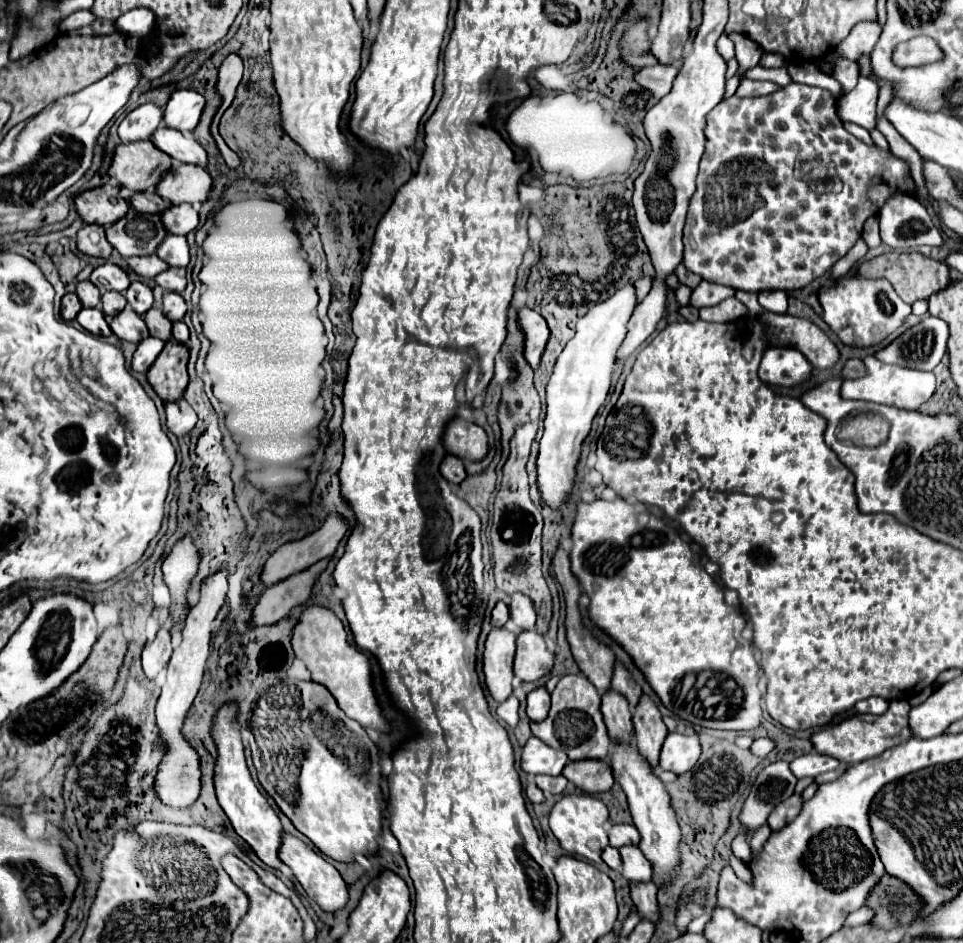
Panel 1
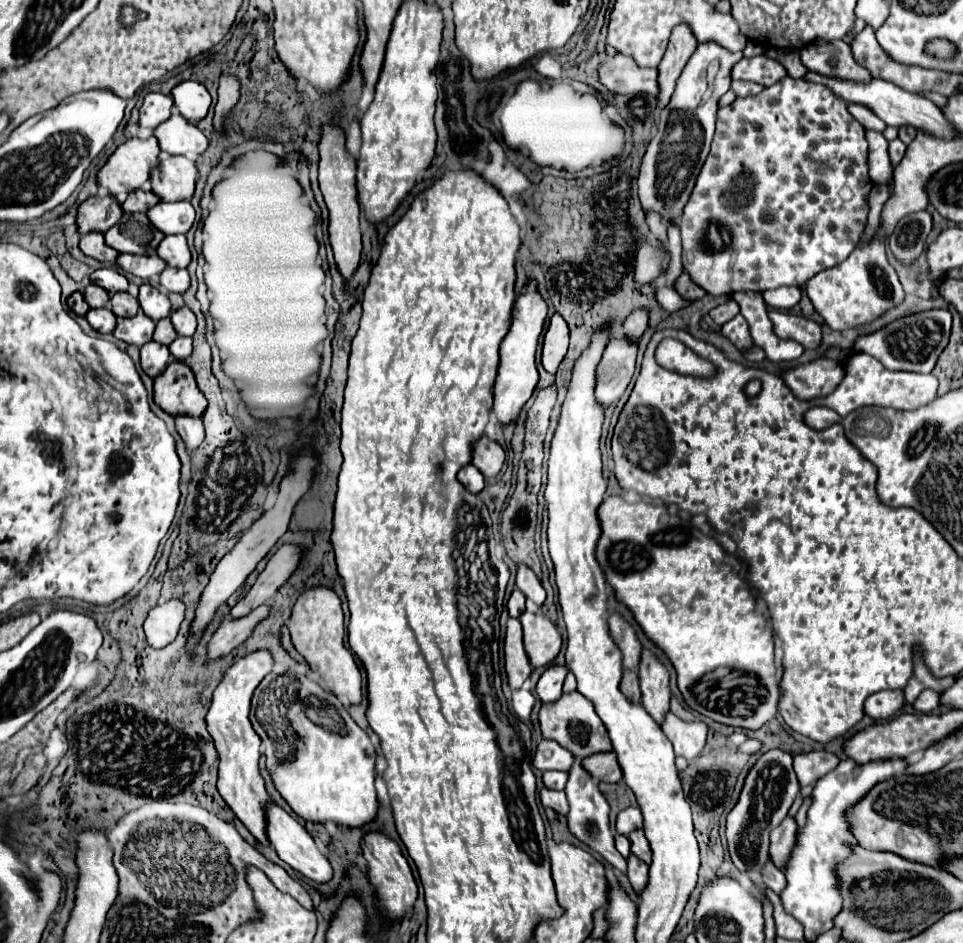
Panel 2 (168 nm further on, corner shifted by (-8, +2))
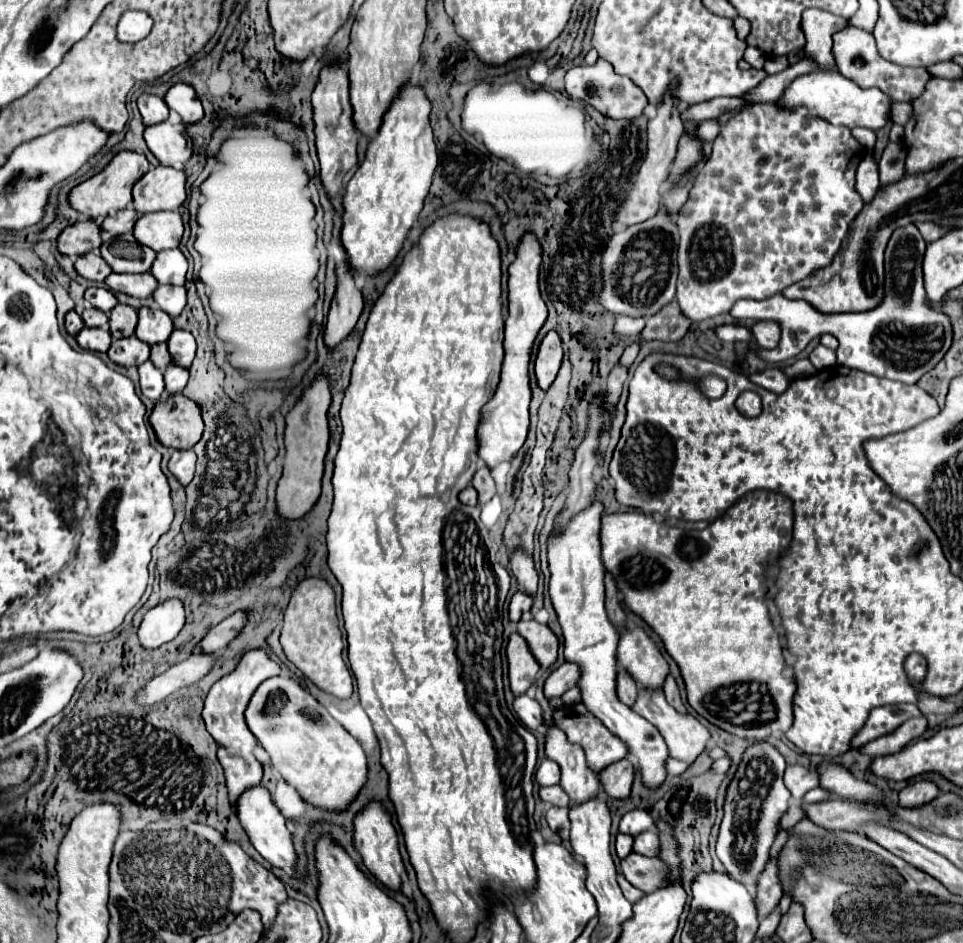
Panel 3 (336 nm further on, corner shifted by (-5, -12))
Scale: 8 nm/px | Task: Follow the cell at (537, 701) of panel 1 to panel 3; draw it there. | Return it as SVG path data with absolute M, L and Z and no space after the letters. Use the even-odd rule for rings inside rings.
M564 662L548 676L544 684L544 694L546 698L562 696L566 690L574 688L578 680L580 680L580 666L576 666L574 662Z

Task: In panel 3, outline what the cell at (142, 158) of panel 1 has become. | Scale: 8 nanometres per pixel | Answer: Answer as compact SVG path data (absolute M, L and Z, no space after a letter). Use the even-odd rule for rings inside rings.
M118 152L102 172L94 174L92 178L80 182L78 186L74 186L68 194L68 204L70 208L74 208L78 214L82 214L84 218L90 218L94 222L102 222L106 216L116 214L118 210L124 210L130 202L132 202L132 186L148 172L148 160L144 154L138 152Z

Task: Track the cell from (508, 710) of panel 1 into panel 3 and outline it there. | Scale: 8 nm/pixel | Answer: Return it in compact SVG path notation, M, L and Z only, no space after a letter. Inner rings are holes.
M526 694L516 696L514 710L520 716L520 720L526 724L526 728L536 730L542 724L542 710L540 710L540 704L534 698L530 698Z

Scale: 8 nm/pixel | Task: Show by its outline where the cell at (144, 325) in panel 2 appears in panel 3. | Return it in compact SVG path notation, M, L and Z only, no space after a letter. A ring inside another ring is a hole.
M136 336L130 338L120 338L120 340L112 340L110 348L108 348L108 358L124 368L130 366L140 366L148 360L150 356L150 346L140 342Z

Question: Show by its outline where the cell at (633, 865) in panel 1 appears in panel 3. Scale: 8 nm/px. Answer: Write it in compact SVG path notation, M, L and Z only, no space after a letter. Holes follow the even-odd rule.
M646 830L644 834L638 834L634 838L634 850L644 856L656 856L656 850L660 850L660 842L656 842L656 832Z

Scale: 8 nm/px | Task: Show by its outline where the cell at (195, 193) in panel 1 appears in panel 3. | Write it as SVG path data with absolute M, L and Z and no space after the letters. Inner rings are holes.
M156 166L148 170L132 190L134 210L140 214L158 210L178 210L186 200L186 176L182 170Z

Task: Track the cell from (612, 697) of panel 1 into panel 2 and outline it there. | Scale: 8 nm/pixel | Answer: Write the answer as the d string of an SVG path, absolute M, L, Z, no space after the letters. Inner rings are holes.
M623 670L623 678L621 678L621 692L623 692L623 694L625 694L633 704L639 704L639 700L641 700L641 690L639 690L637 672Z

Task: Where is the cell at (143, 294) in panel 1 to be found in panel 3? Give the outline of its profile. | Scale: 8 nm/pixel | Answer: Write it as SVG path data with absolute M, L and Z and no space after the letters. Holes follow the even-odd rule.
M140 308L138 310L138 326L134 336L142 342L154 346L166 342L172 334L172 318L158 308Z

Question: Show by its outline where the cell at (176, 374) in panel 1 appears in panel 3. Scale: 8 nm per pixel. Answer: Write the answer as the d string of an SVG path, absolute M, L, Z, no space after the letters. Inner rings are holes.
M176 394L158 402L152 410L150 424L160 444L172 450L192 448L204 432L200 406L190 398Z

